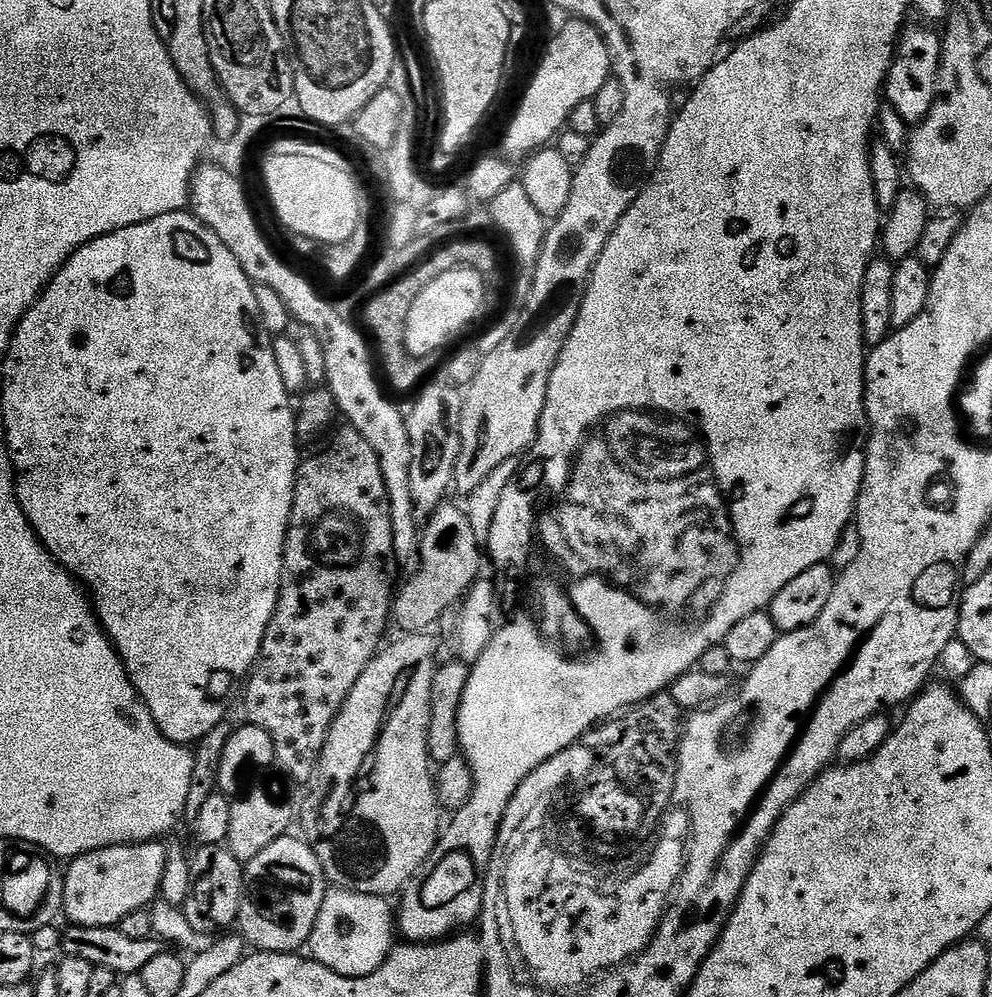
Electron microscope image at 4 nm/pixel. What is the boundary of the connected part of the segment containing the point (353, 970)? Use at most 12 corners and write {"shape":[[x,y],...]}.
{"shape":[[333,887],[306,948],[346,978],[374,974],[397,931],[383,896]]}

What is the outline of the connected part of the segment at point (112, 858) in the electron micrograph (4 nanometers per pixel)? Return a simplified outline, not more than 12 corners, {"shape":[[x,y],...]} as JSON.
{"shape":[[163,843],[67,861],[72,926],[120,925],[164,884]]}

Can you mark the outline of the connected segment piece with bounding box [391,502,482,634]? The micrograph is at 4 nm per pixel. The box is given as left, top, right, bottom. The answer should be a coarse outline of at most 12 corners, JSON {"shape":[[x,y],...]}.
{"shape":[[441,504],[395,597],[404,634],[435,629],[481,575],[467,511]]}

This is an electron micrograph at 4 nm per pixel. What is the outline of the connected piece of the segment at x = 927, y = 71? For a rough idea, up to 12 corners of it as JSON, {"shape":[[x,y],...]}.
{"shape":[[903,29],[883,95],[908,126],[940,86],[942,36]]}

